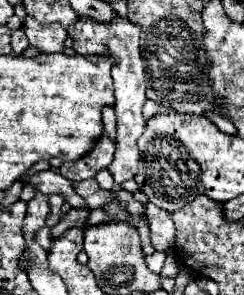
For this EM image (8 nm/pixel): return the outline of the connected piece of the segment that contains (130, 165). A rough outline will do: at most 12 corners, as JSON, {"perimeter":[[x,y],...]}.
{"perimeter":[[80,18],[68,36],[82,56],[116,64],[116,154],[120,186],[138,172],[146,120],[140,28]]}

